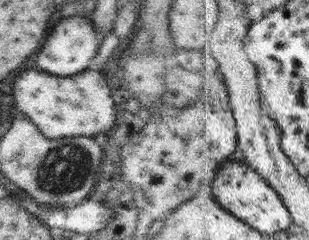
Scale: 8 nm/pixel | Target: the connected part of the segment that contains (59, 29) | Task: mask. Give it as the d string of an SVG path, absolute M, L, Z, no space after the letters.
M71 16L71 18L63 18L61 24L57 24L51 32L51 36L45 42L45 52L41 48L41 52L37 54L37 66L49 74L59 76L71 76L85 70L91 62L91 58L96 55L97 49L101 44L101 40L97 36L93 21L87 16Z

